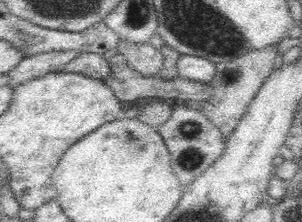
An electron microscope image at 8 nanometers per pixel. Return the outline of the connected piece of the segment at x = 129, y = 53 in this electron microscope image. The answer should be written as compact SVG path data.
M120 38L118 52L127 59L131 69L145 77L156 75L163 66L162 51L155 49L151 43L135 45Z

